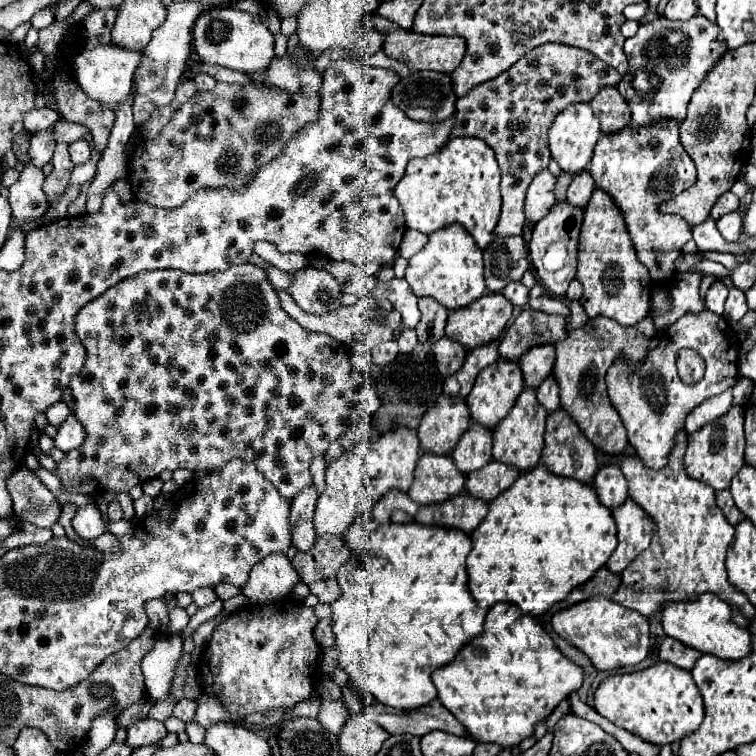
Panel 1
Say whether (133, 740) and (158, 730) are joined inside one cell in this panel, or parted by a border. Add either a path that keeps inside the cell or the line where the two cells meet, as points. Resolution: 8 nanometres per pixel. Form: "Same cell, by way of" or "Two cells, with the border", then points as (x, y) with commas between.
Same cell, by way of (145, 728)

